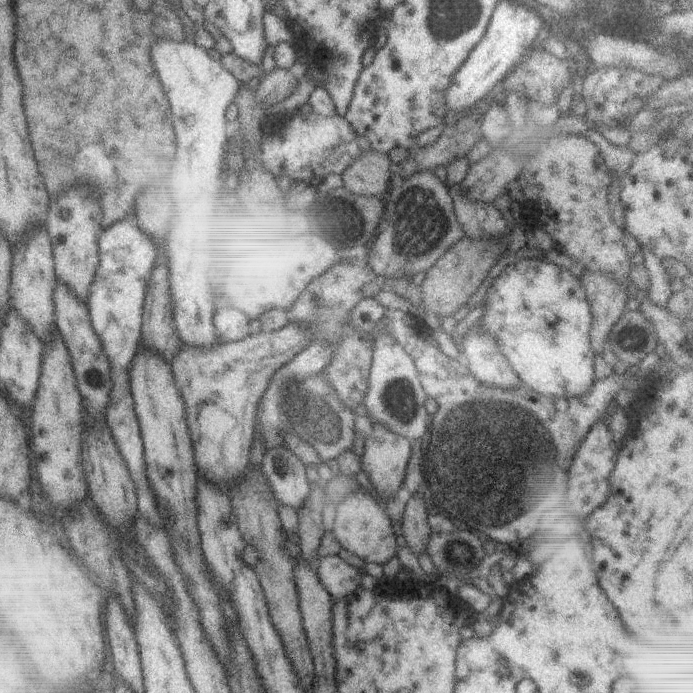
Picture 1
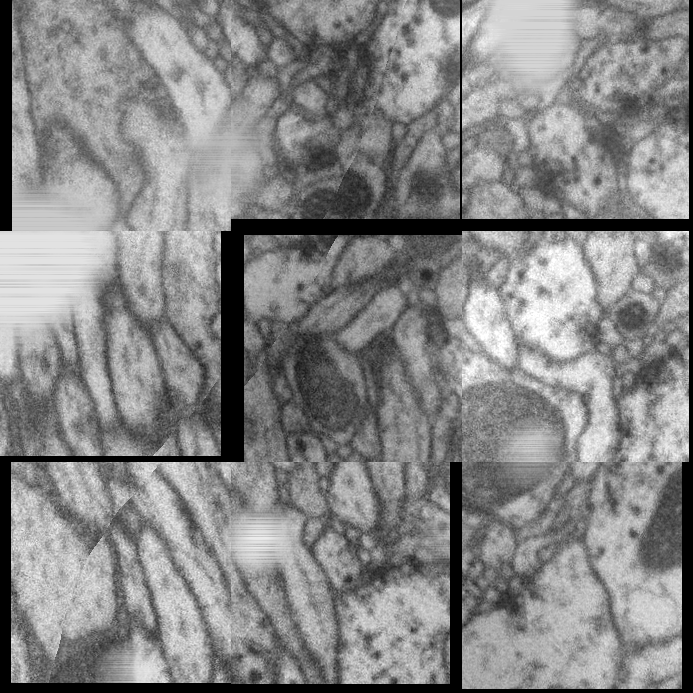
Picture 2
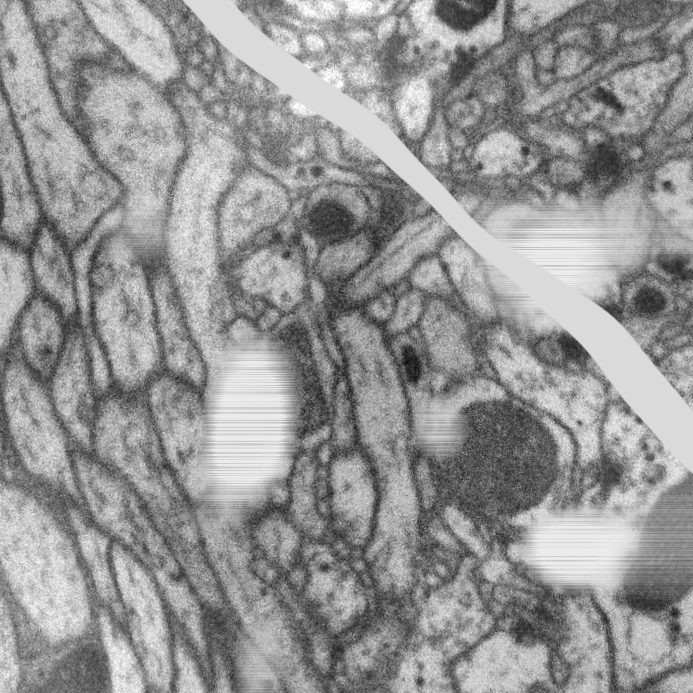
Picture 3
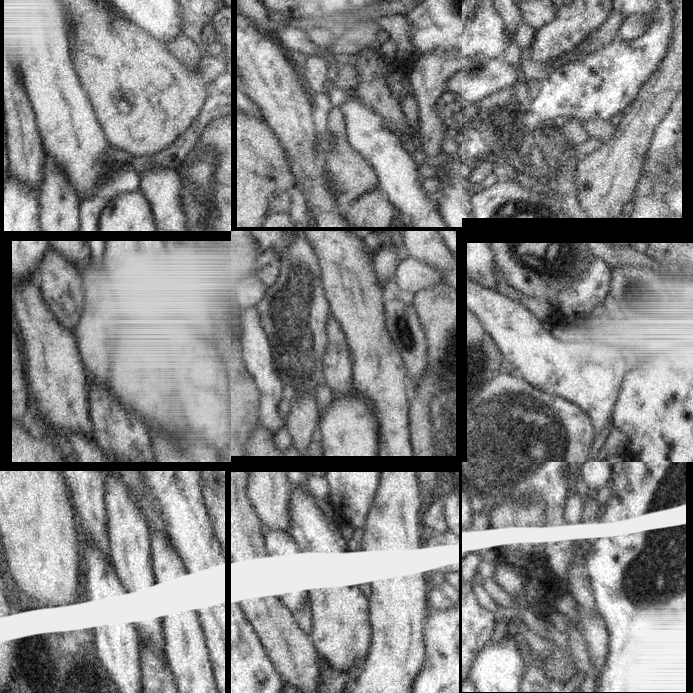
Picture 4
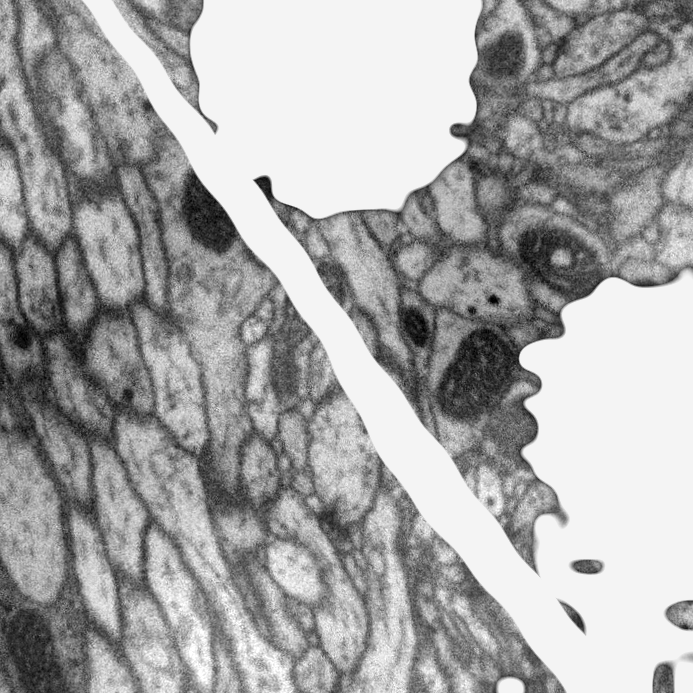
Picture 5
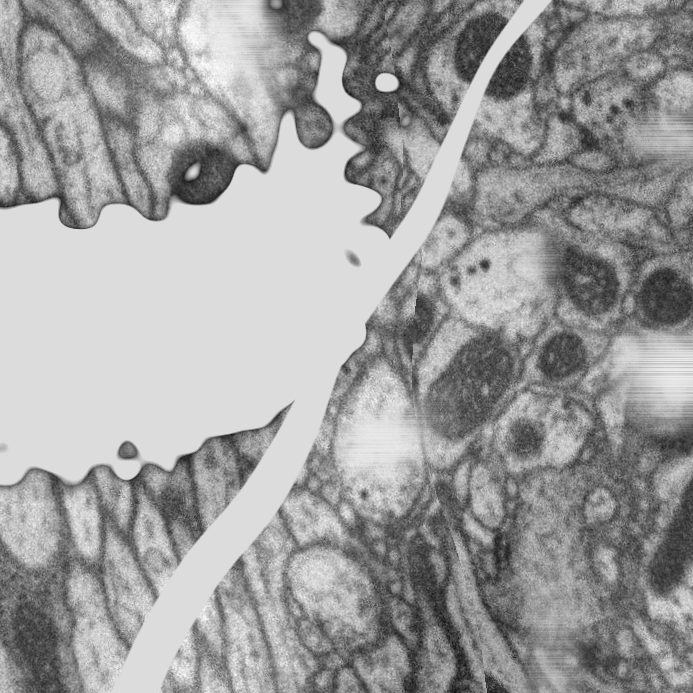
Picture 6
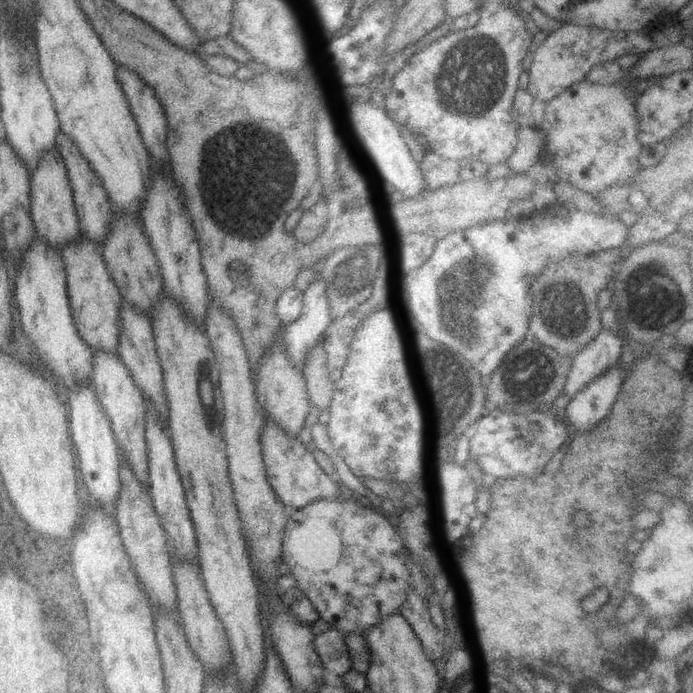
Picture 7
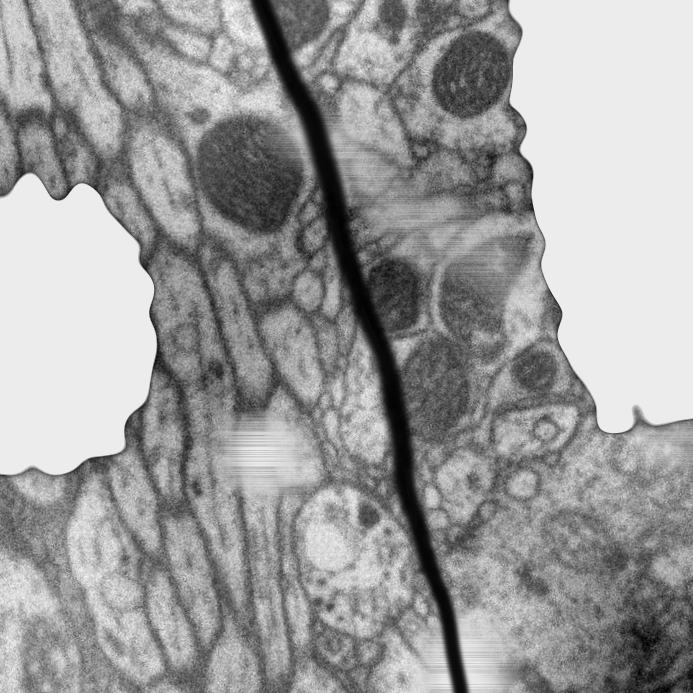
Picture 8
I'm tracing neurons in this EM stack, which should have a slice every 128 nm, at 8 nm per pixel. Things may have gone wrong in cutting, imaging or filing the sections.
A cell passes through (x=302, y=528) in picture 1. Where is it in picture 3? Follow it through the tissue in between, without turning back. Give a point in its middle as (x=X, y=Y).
(x=302, y=509)

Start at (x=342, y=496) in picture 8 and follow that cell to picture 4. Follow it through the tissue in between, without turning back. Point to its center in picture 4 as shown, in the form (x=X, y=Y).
(x=281, y=547)

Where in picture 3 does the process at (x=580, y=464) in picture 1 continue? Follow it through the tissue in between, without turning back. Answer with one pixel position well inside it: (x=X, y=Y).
(x=577, y=400)

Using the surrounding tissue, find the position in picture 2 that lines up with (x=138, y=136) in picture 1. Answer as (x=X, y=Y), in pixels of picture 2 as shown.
(x=143, y=147)

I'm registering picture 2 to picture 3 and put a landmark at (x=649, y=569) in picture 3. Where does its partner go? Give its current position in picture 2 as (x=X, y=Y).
(x=652, y=544)

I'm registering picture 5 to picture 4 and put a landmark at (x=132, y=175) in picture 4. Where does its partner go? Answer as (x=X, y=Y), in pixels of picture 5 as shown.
(x=119, y=202)

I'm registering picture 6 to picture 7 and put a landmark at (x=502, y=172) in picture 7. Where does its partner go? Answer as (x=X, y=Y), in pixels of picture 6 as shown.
(x=535, y=161)

